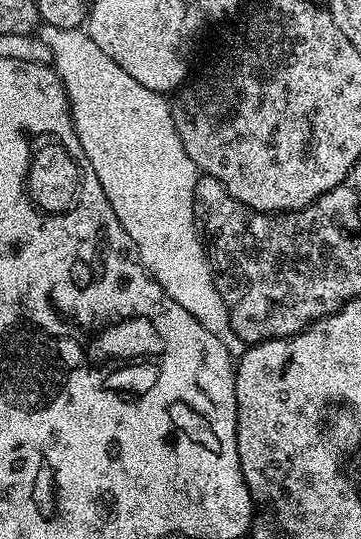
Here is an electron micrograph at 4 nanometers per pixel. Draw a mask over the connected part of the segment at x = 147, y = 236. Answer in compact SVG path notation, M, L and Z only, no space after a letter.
M42 23L37 34L49 47L54 70L64 84L79 142L99 182L103 184L104 195L115 210L115 216L119 216L119 224L123 224L127 236L131 236L145 270L163 288L163 292L167 292L167 296L179 304L179 308L187 308L187 312L191 312L191 316L195 316L195 320L199 320L199 324L203 324L211 336L218 338L219 344L227 348L233 359L240 360L245 354L247 343L235 336L227 304L223 296L219 296L219 288L215 288L209 256L205 253L205 244L194 216L193 198L199 171L191 156L187 155L175 129L170 101L132 79L111 60L86 29L59 29Z

